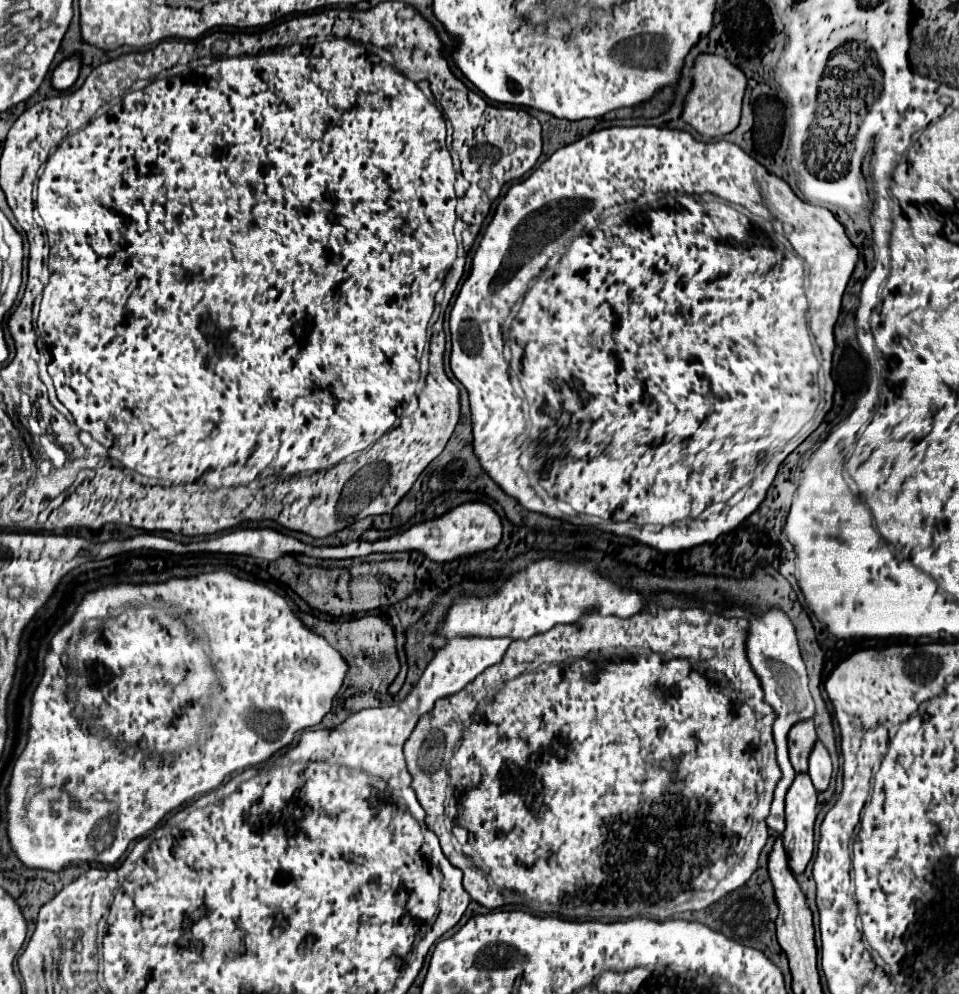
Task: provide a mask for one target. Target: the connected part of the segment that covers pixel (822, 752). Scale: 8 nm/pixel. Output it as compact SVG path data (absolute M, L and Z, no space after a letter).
M821 740L813 746L813 752L809 754L809 776L813 780L815 790L827 790L831 780L831 758L825 746L821 746Z

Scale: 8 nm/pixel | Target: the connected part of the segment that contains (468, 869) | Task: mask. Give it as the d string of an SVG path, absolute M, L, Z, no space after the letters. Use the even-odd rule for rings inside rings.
M707 604L705 610L703 608L687 608L687 610L671 608L671 610L659 610L655 616L639 614L629 620L621 620L617 616L599 616L591 612L583 616L581 622L577 624L565 624L565 626L561 624L557 628L551 628L549 632L543 632L541 636L529 638L527 642L523 640L511 642L511 646L507 648L499 664L495 664L493 668L487 668L481 676L469 682L461 692L437 700L433 710L421 716L413 734L405 742L405 758L407 758L407 768L413 776L411 788L415 790L423 810L427 812L425 822L429 830L437 834L443 854L449 858L449 862L463 870L463 886L469 892L469 896L485 908L497 908L505 904L503 890L515 890L525 900L549 904L553 912L559 912L567 918L571 916L587 918L589 912L593 912L597 918L651 916L655 920L665 920L677 912L685 912L685 906L689 906L689 910L707 908L727 892L743 886L749 880L749 876L757 870L759 852L767 842L765 818L769 814L775 784L781 778L779 766L775 762L775 744L771 736L771 722L775 712L771 710L771 706L763 702L759 678L751 672L751 664L745 654L745 628L747 628L745 618L723 618L719 610L711 604ZM611 646L623 646L623 648L639 646L639 648L649 648L653 652L637 652L637 656L629 656L629 652L621 652L621 648L611 648ZM693 660L707 660L707 664L713 670L725 674L731 686L745 696L751 708L745 708L745 704L737 700L737 692L733 692L733 688L725 684L725 676L717 676L717 672L709 672L705 664L693 664ZM703 790L707 792L705 808L697 800L697 796L701 796ZM717 800L723 802L723 808L715 812L713 806Z

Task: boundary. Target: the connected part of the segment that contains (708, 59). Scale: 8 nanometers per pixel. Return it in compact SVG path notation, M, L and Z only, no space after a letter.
M699 54L691 68L693 84L689 96L683 102L681 120L693 126L699 134L707 138L721 138L737 128L741 116L741 102L745 92L745 74L733 66L727 58L715 54Z

